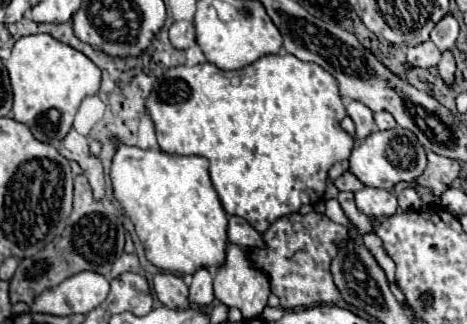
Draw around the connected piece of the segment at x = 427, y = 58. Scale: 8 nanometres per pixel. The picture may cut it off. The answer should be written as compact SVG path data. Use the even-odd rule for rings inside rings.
M427 40L427 42L421 42L421 44L413 46L413 48L409 48L407 50L407 58L409 58L411 66L433 68L441 60L441 52L439 52L439 48L431 40Z

